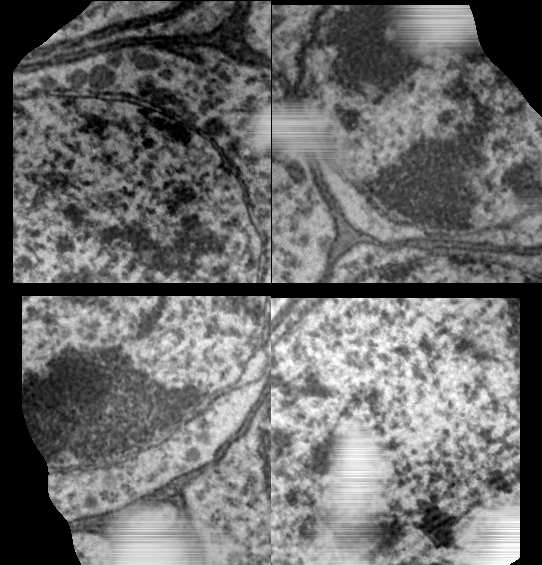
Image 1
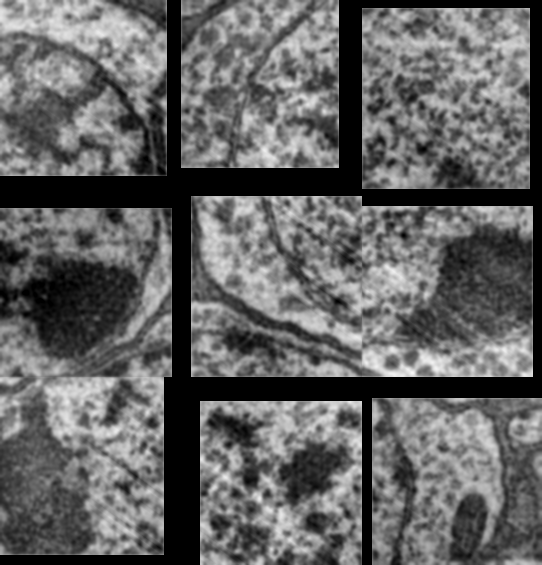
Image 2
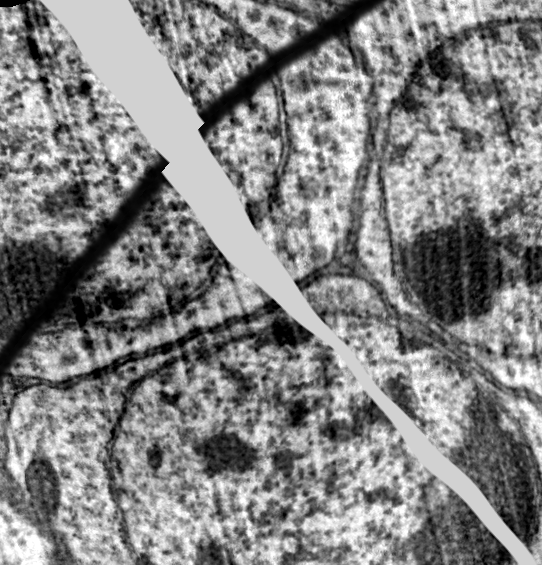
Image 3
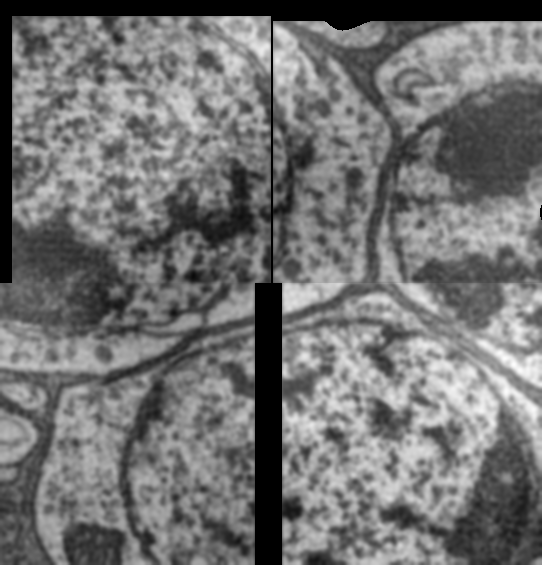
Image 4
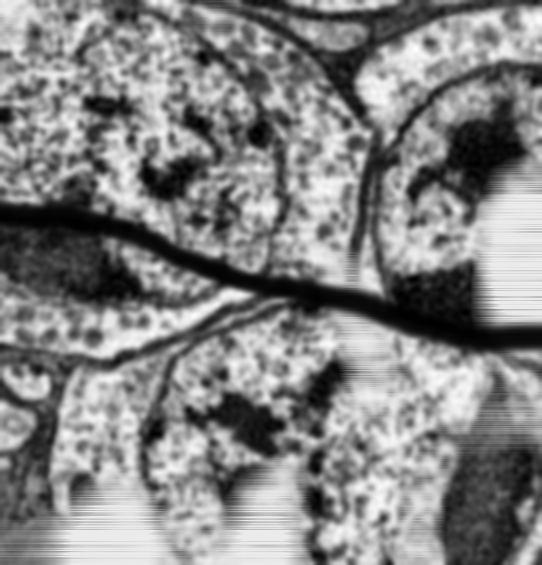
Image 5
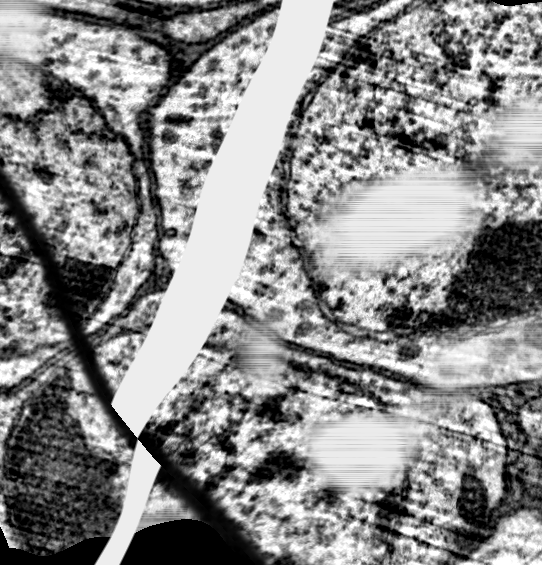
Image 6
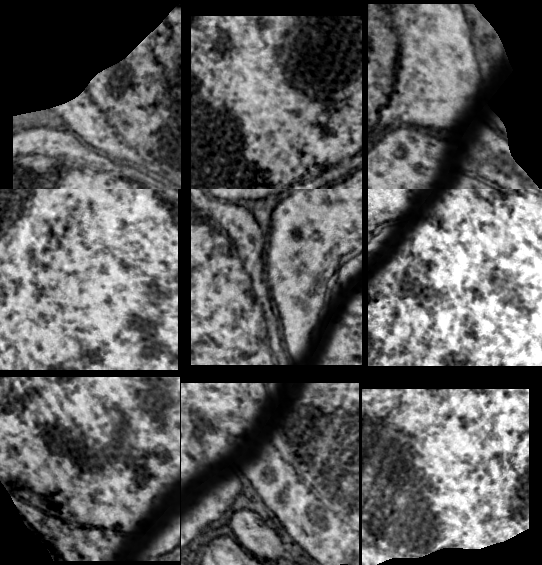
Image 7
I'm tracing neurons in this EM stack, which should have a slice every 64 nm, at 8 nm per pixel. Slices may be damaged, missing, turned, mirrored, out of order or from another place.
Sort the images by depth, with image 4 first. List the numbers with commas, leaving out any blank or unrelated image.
4, 1, 7, 5, 2, 3, 6

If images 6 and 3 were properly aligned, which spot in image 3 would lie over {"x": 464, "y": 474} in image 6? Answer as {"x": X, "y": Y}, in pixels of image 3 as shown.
{"x": 50, "y": 451}

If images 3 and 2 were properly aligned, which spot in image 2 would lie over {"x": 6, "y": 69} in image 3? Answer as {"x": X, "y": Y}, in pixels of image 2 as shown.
{"x": 508, "y": 42}

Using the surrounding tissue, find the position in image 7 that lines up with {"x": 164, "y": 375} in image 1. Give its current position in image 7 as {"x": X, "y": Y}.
{"x": 314, "y": 397}

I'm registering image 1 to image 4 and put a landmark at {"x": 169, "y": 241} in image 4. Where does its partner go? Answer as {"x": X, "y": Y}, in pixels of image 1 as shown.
{"x": 166, "y": 308}

